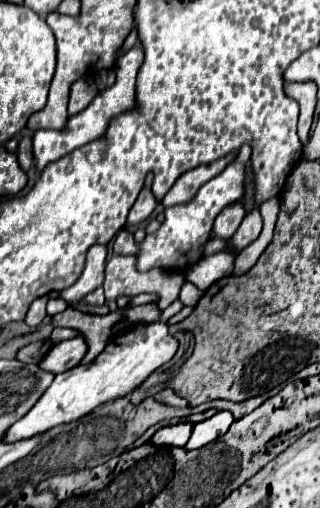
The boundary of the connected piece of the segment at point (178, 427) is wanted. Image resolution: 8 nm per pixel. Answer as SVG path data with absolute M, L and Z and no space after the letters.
M178 422L170 426L162 426L154 436L152 444L154 446L186 446L190 434L192 434L192 422Z

